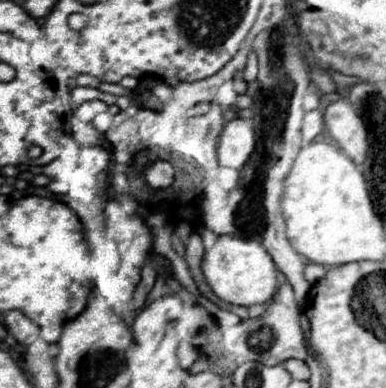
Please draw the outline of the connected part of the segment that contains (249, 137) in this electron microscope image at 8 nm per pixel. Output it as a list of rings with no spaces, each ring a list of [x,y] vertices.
[[[233,119],[225,125],[217,155],[219,165],[241,169],[255,149],[255,131],[251,119]]]

